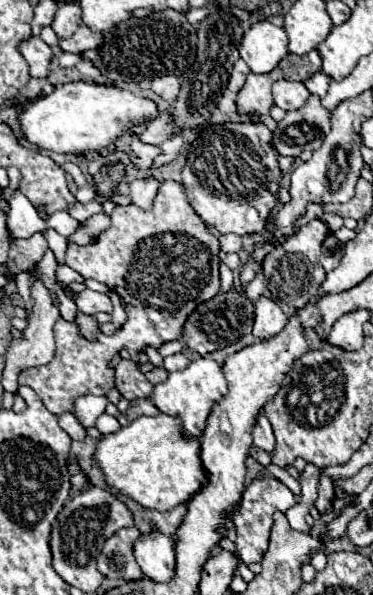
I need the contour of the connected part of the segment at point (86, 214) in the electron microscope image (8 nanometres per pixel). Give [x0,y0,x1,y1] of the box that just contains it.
[68,200,103,222]

